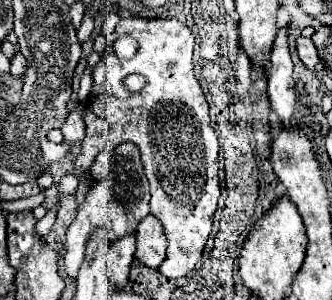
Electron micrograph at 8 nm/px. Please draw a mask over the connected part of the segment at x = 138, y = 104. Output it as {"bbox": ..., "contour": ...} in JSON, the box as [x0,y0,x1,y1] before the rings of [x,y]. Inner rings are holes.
{"bbox":[88,17,220,277],"contour":[[[132,17],[130,21],[122,21],[116,25],[116,31],[106,37],[106,55],[98,63],[96,71],[92,73],[92,95],[88,97],[88,107],[94,115],[104,117],[110,125],[110,139],[106,143],[106,149],[101,150],[90,167],[90,173],[95,181],[106,179],[112,170],[114,148],[124,141],[130,141],[138,145],[142,155],[144,173],[150,183],[150,207],[152,215],[160,221],[164,235],[168,239],[166,249],[166,261],[162,263],[160,273],[166,277],[184,277],[188,275],[198,261],[202,259],[204,245],[212,231],[212,217],[218,209],[220,199],[220,179],[218,179],[218,153],[220,153],[220,141],[214,115],[210,113],[210,101],[202,93],[196,77],[194,77],[194,65],[192,65],[192,47],[194,47],[194,35],[190,29],[176,21],[160,21],[160,19],[144,19],[144,17]],[[132,73],[138,73],[146,79],[144,89],[140,91],[126,91],[123,79]],[[166,97],[174,97],[174,103],[164,101]]]}

